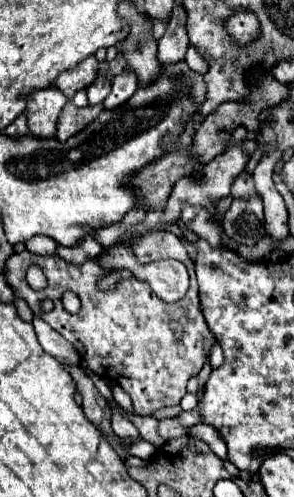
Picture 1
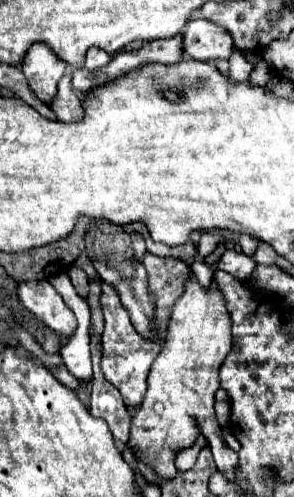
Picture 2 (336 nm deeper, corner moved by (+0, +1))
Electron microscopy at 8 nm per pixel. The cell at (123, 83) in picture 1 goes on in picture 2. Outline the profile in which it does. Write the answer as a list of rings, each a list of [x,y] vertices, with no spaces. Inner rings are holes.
[[[188,20],[182,36],[184,58],[210,62],[216,58],[228,58],[232,54],[232,38],[226,28],[210,24],[208,20]]]

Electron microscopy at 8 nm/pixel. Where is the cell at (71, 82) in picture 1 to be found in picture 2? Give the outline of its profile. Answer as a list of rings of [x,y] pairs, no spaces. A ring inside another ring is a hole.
[[[64,74],[60,84],[58,84],[58,94],[54,98],[54,102],[50,104],[50,108],[54,110],[56,118],[60,122],[78,122],[84,116],[82,110],[82,100],[78,96],[78,92],[74,92],[72,88],[72,74]]]

